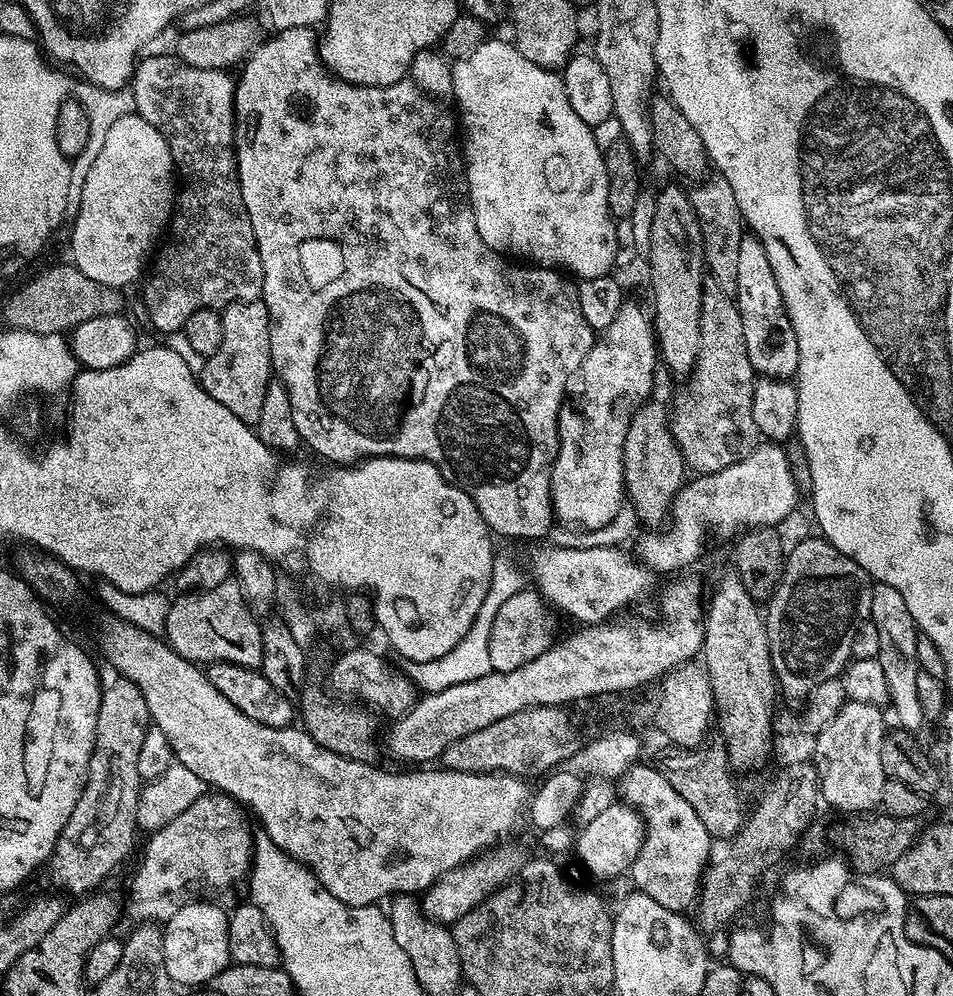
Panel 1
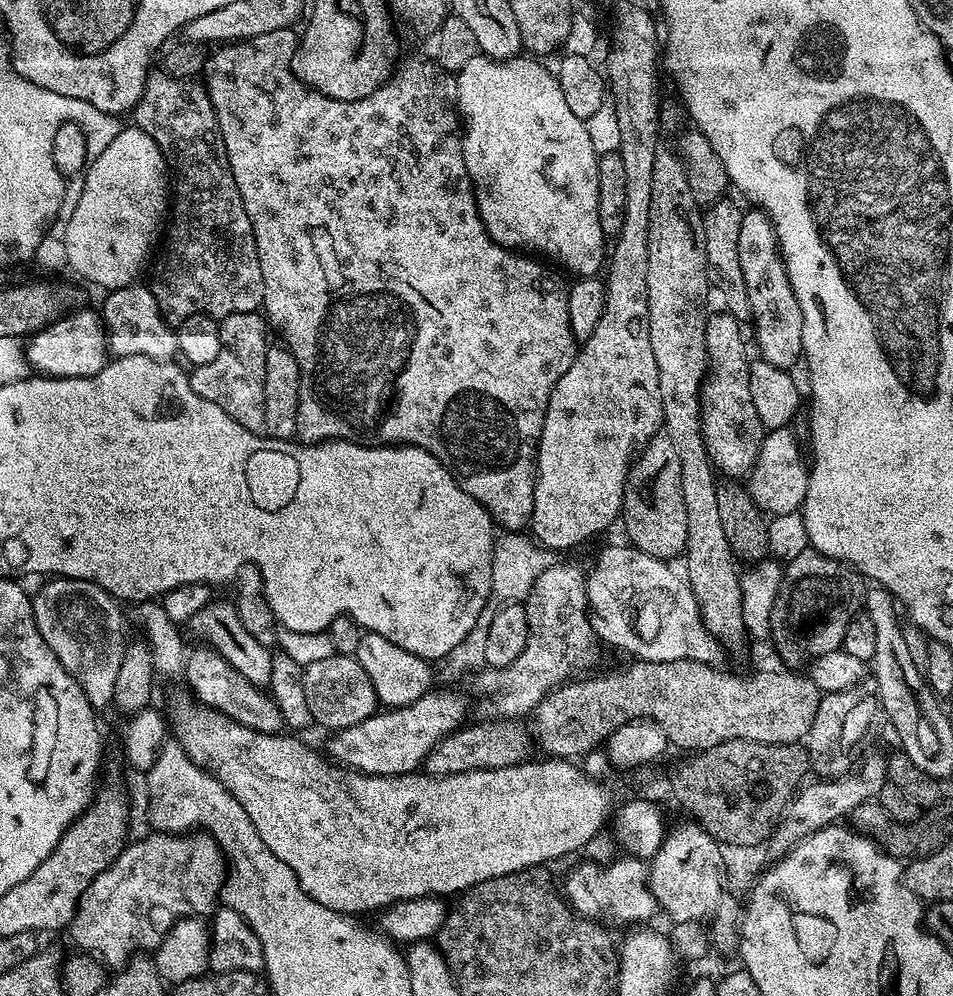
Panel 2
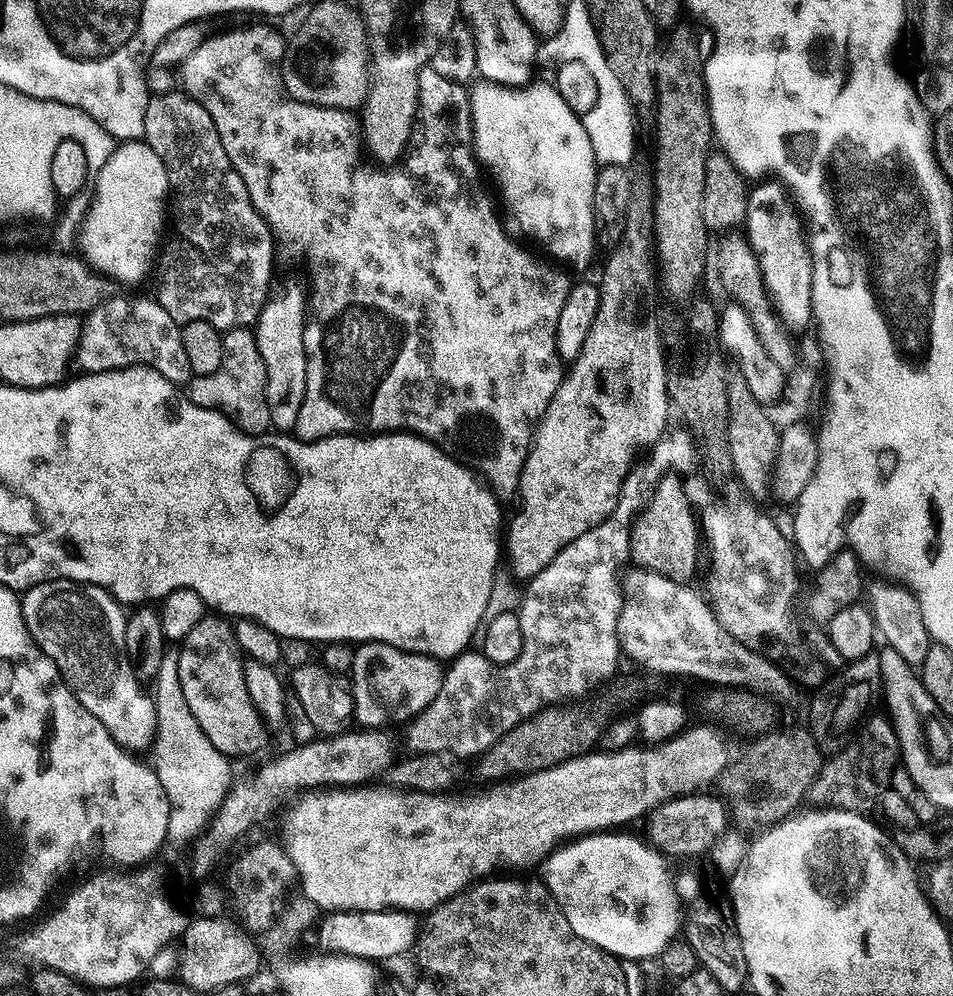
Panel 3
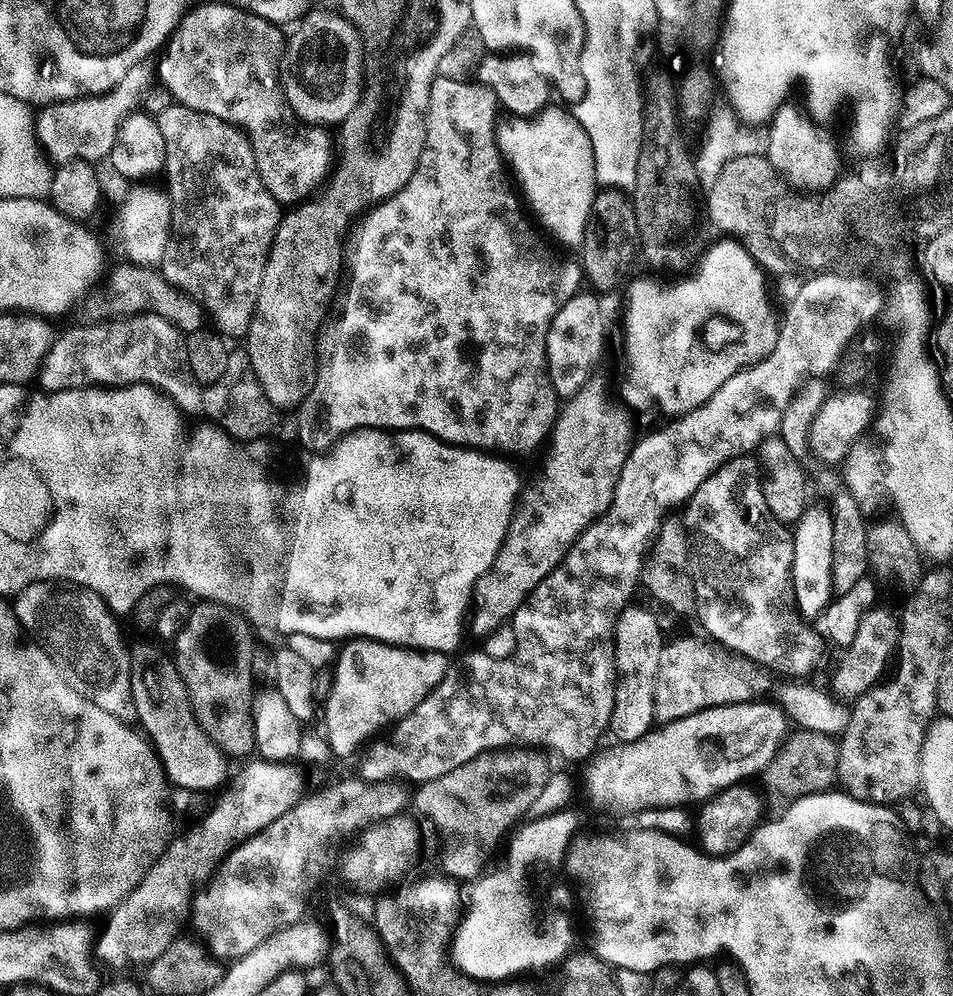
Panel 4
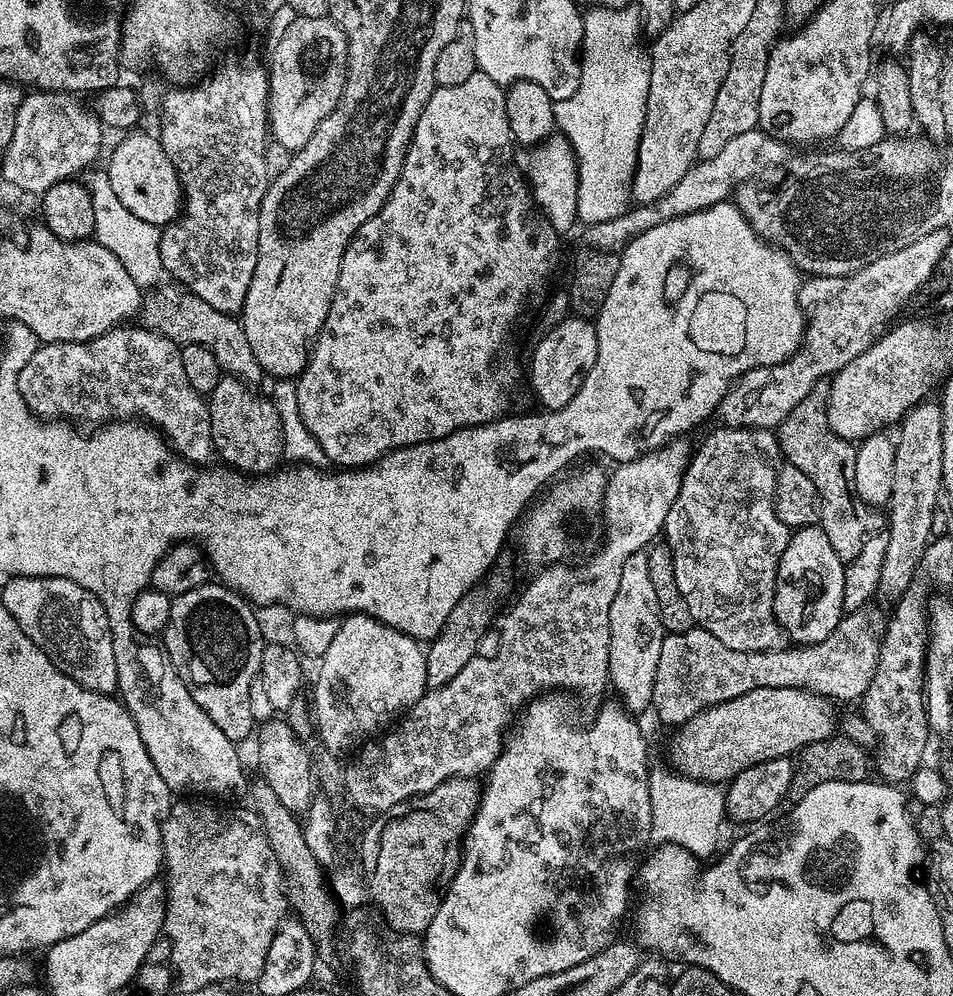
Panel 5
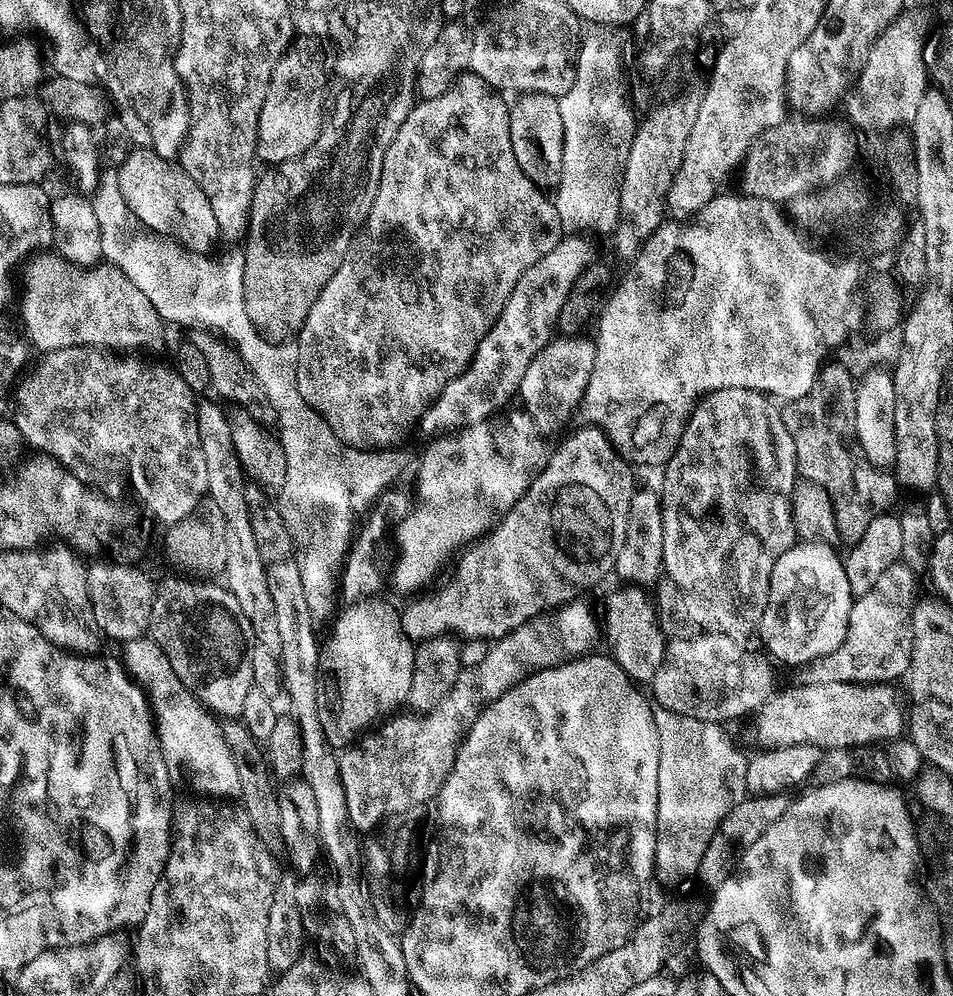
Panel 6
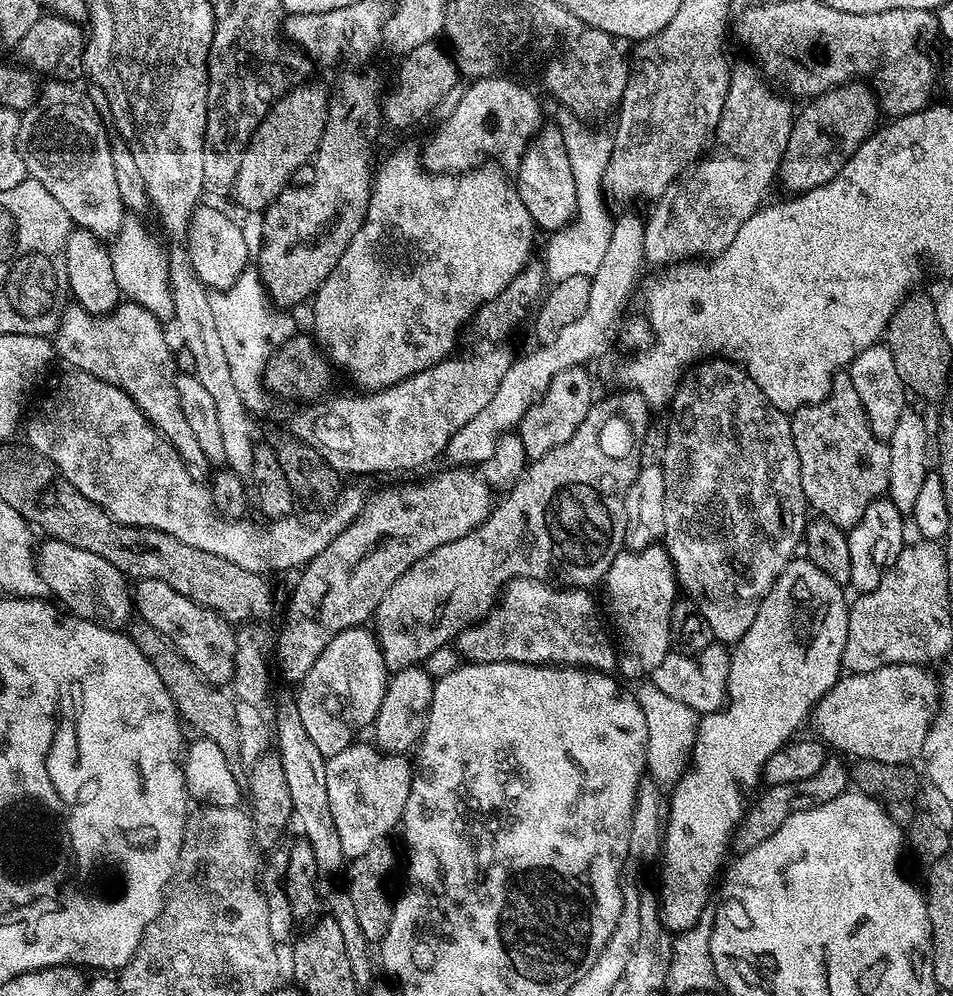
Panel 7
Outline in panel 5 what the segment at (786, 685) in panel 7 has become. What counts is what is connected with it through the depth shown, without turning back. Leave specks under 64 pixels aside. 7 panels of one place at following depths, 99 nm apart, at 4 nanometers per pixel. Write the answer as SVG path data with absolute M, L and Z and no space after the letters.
M821 527L802 528L791 533L776 571L772 609L785 637L796 646L818 644L840 625L845 610L838 595L838 561Z

